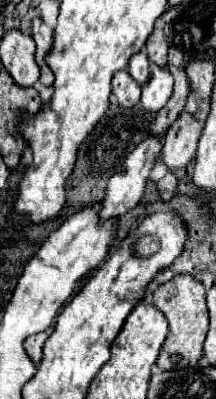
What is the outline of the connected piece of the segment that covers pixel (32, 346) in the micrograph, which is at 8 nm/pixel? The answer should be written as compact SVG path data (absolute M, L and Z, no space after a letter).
M48 328L48 330L44 330L44 332L40 332L40 334L36 334L36 336L30 336L28 340L26 340L26 352L30 354L30 358L36 362L36 364L40 364L40 360L42 360L42 346L44 346L44 342L46 342L46 338L52 334L52 328Z

